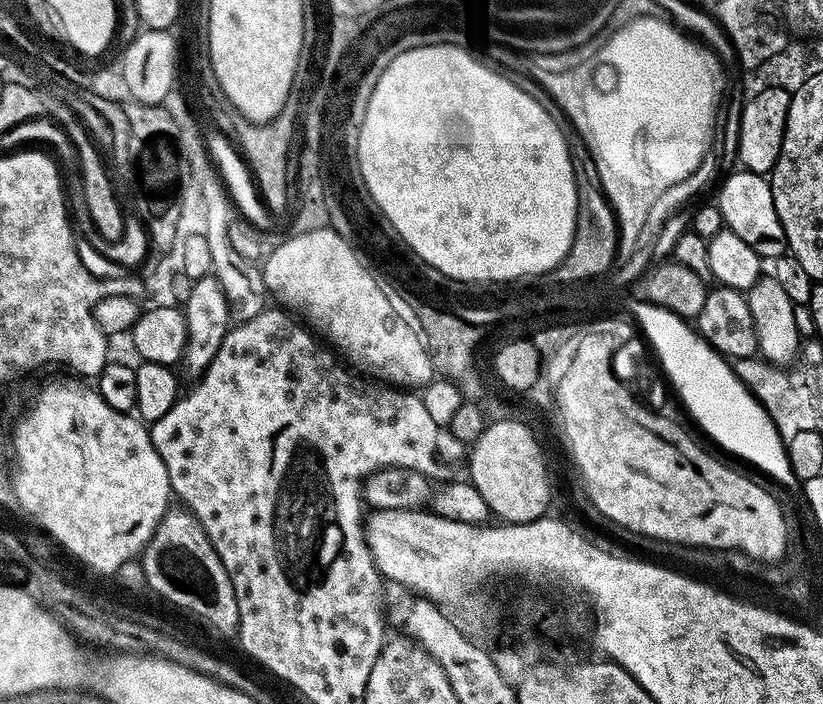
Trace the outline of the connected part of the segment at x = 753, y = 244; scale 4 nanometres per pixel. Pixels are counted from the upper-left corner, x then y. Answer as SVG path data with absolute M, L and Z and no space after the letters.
M729 171L725 175L729 176L720 188L718 207L724 219L724 228L738 234L738 238L742 238L742 242L746 242L746 246L750 246L750 250L757 252L765 261L775 262L788 252L788 239L774 206L771 183L759 172L736 171Z

